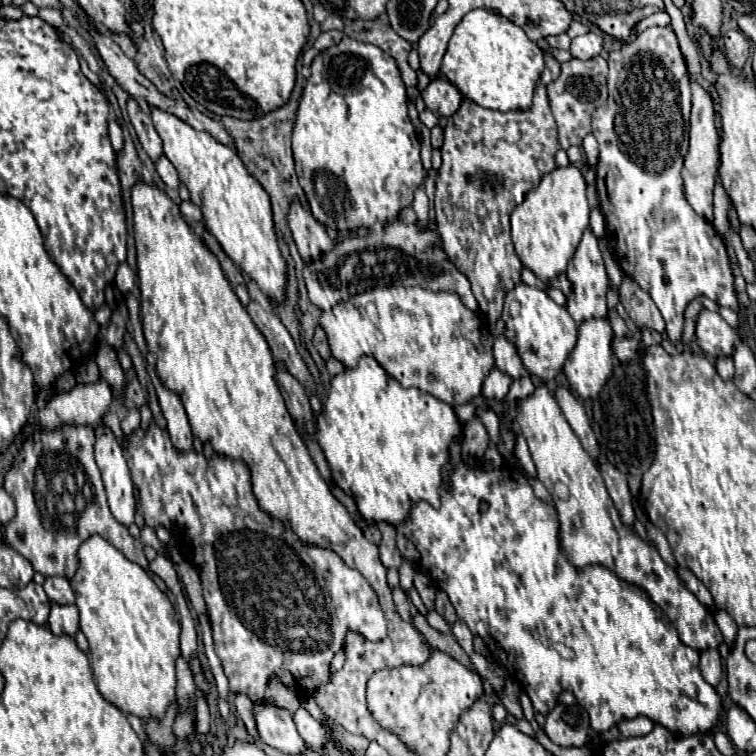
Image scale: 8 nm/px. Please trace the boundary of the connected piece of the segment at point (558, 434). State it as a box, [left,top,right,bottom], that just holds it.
[519,384,723,652]

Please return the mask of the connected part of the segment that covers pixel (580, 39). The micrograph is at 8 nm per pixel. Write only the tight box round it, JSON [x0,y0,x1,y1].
[571,32,603,60]

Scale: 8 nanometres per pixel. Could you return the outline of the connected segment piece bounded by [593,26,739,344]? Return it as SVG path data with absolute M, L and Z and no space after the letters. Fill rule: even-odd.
M665 26L643 30L631 44L623 44L621 50L611 52L607 88L607 104L597 108L593 114L593 134L599 142L597 194L607 224L607 242L621 270L653 298L665 318L669 340L675 344L681 340L683 312L695 296L707 296L719 306L733 310L737 310L739 304L724 239L717 234L711 222L689 206L683 192L681 168L689 148L691 88L687 64L673 28Z

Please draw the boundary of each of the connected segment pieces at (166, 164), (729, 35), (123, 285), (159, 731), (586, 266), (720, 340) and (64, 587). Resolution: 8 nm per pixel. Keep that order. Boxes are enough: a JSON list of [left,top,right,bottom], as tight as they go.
[[155,154,179,190],[725,30,749,68],[115,264,135,294],[143,704,177,754],[567,228,609,324],[695,308,737,356],[43,576,75,604]]

